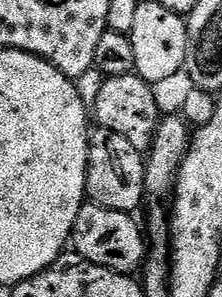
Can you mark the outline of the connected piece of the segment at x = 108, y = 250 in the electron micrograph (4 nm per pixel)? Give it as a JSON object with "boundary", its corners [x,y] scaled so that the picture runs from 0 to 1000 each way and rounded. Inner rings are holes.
{"boundary":[[[387,680],[351,721],[351,747],[324,778],[320,832],[365,875],[401,875],[477,909],[514,909],[554,929],[608,933],[649,899],[658,781],[586,714],[495,707],[455,687]]]}

